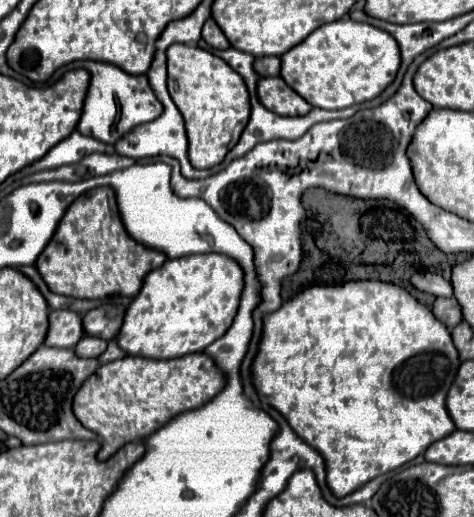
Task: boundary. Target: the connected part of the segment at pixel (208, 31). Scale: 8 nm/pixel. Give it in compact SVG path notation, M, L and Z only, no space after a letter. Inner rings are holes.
M208 18L204 22L204 28L202 28L202 38L212 46L212 48L218 48L218 50L224 50L230 46L230 42L222 36L222 30L214 24L212 18Z

